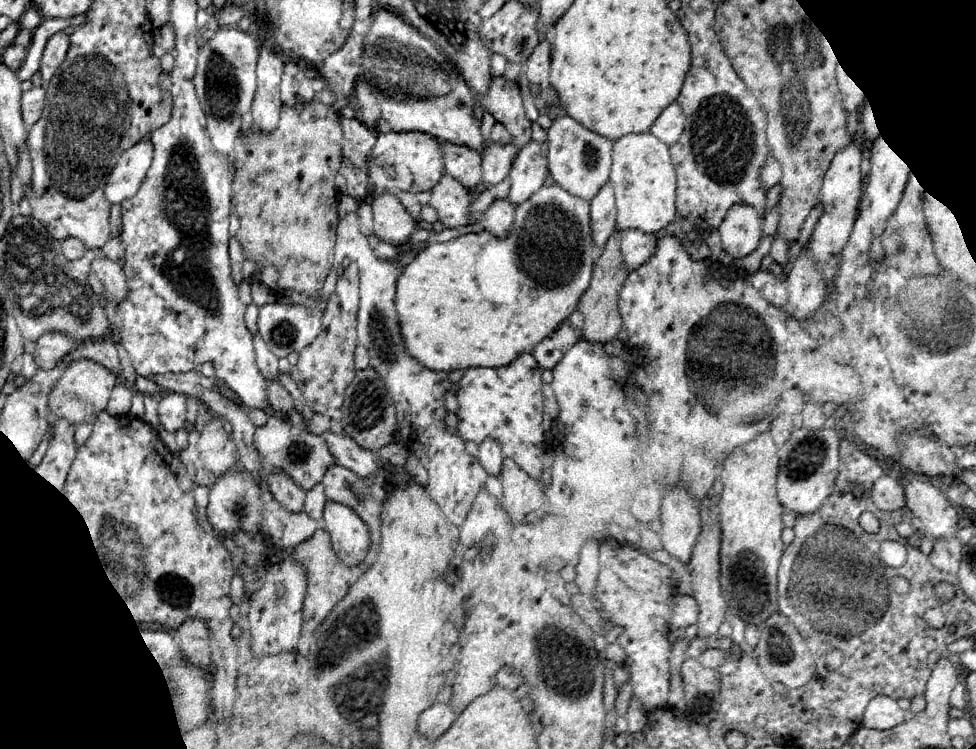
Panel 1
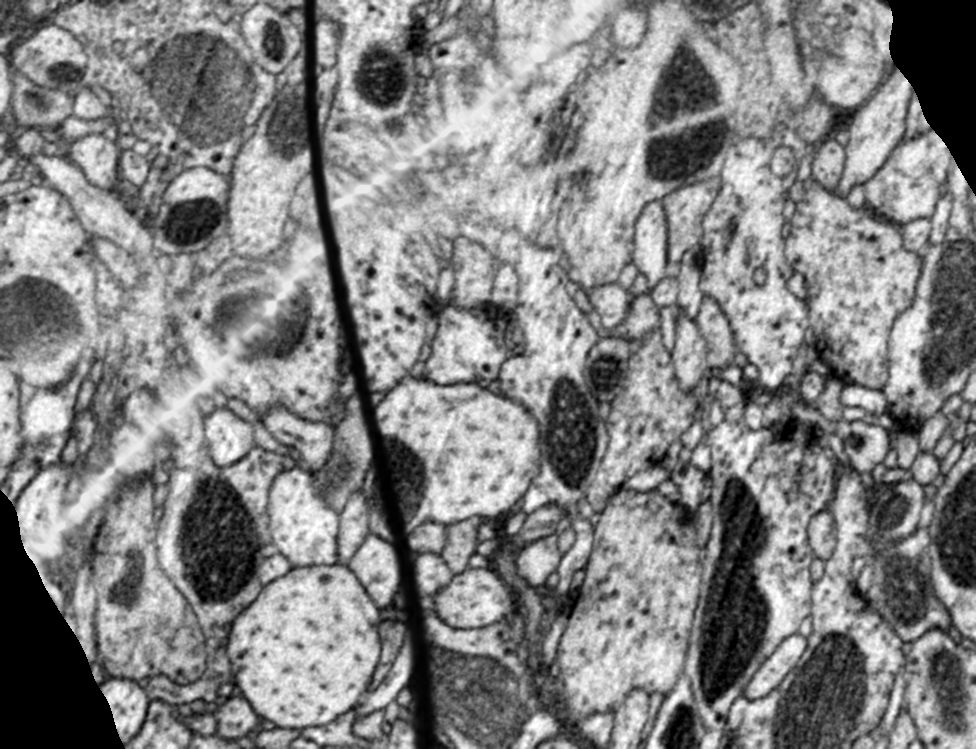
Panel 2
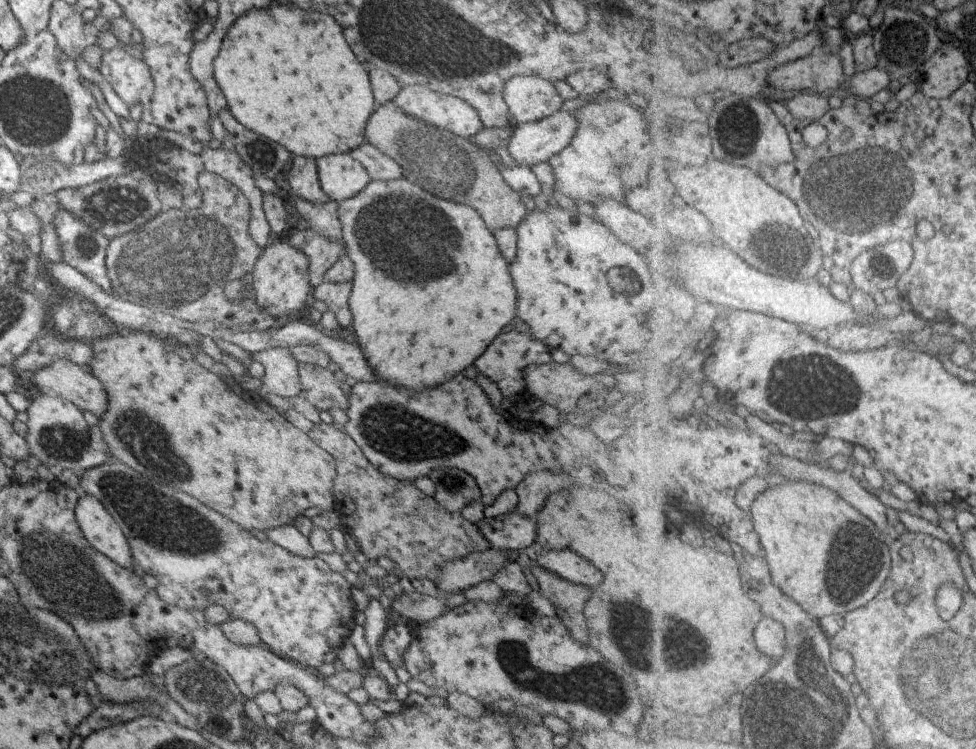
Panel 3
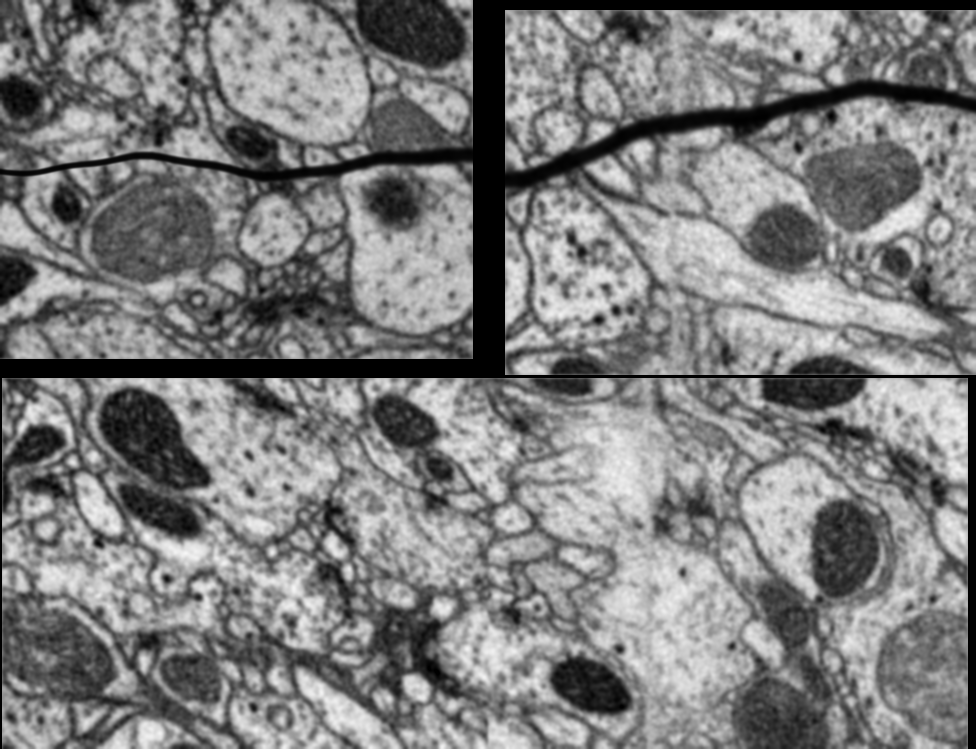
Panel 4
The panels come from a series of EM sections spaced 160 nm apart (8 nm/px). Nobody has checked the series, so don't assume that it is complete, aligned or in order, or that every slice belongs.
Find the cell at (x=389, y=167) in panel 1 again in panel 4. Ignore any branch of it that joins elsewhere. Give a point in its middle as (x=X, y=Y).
(x=273, y=231)

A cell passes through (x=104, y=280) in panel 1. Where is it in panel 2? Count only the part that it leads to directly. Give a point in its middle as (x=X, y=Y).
(x=821, y=532)

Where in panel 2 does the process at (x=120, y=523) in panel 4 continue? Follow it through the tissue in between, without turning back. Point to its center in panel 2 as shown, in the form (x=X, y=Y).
(x=772, y=673)

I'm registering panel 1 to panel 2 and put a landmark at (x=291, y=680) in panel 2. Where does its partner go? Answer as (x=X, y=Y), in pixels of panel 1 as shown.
(x=630, y=18)

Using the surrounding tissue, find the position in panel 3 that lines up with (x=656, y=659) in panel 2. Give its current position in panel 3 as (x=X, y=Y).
(x=160, y=444)

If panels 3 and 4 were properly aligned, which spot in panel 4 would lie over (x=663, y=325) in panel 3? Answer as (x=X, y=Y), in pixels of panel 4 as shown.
(x=678, y=325)

